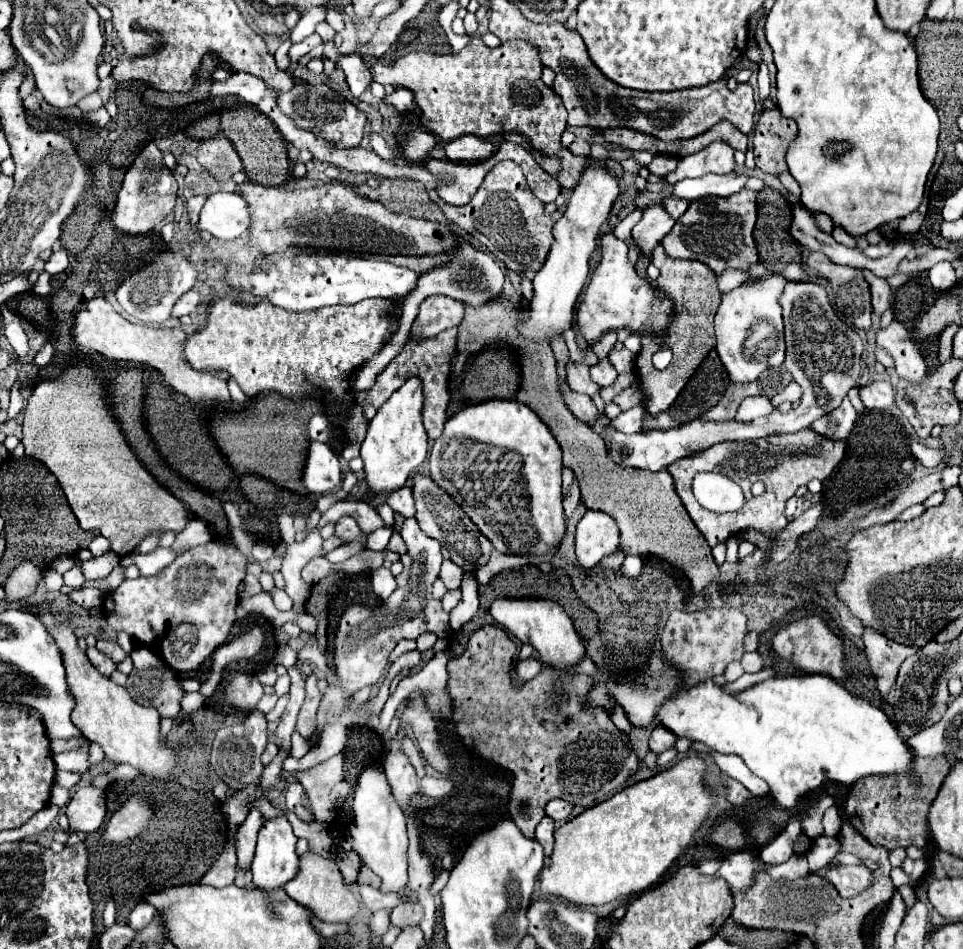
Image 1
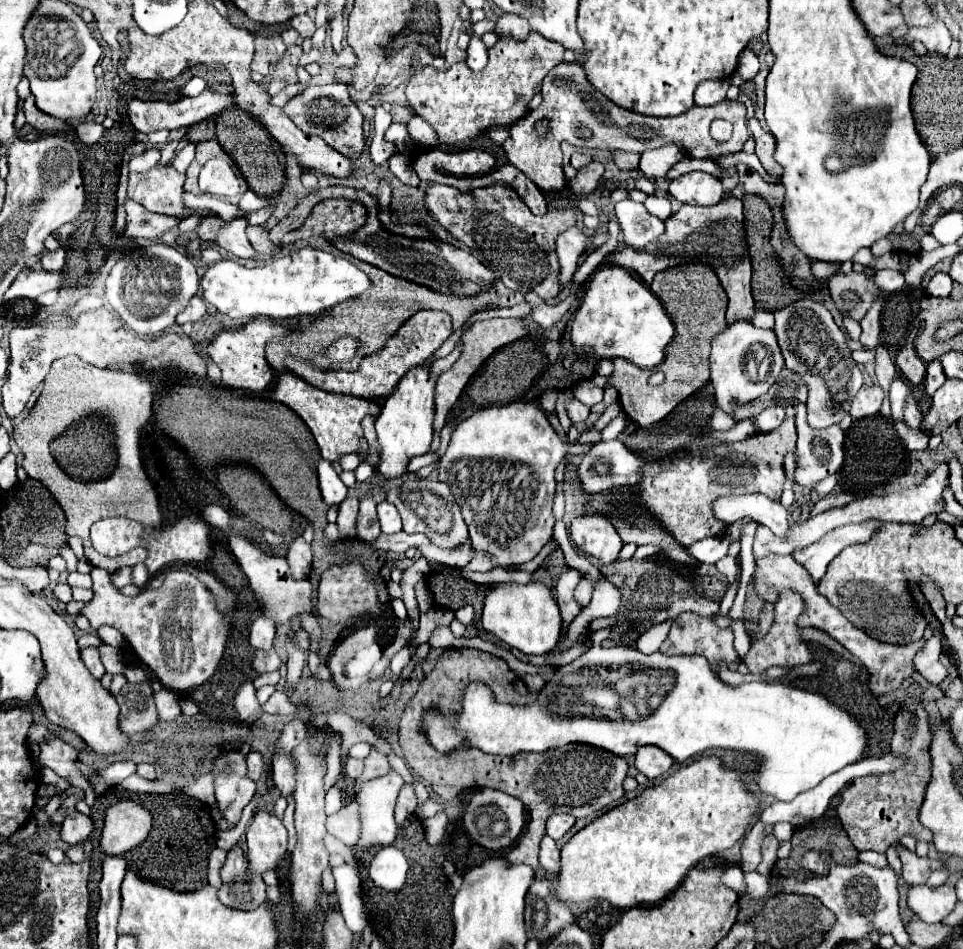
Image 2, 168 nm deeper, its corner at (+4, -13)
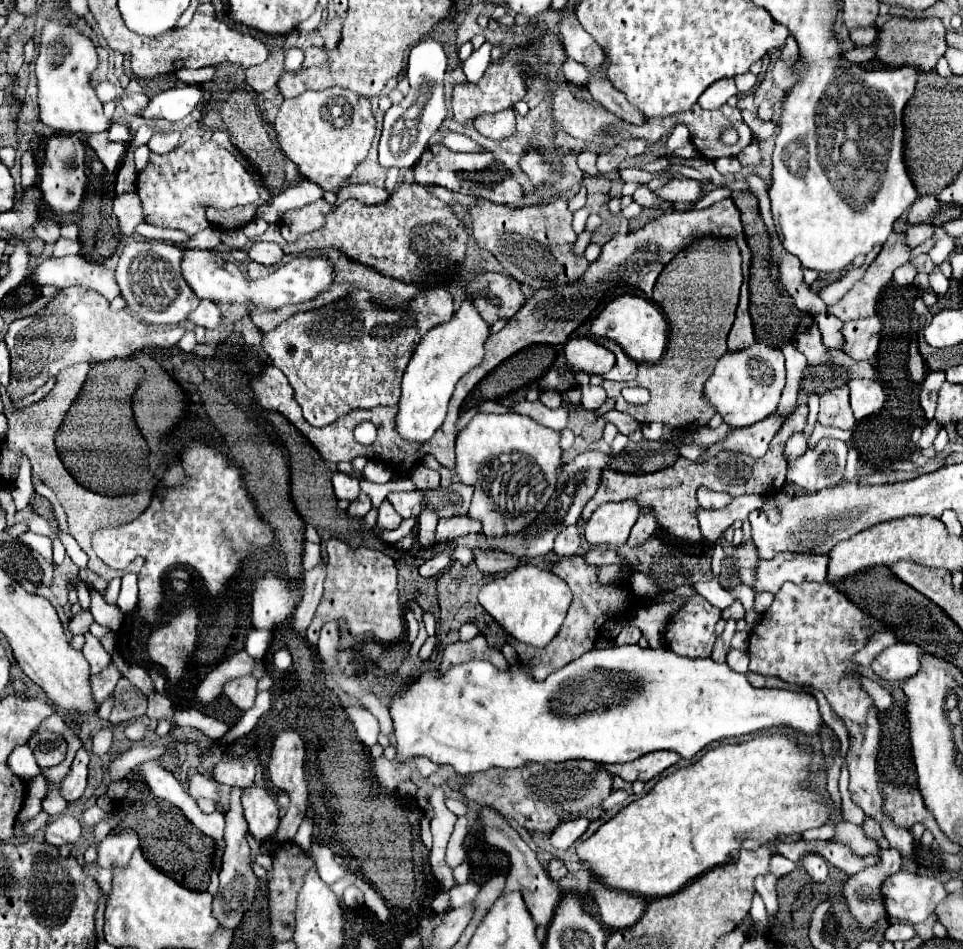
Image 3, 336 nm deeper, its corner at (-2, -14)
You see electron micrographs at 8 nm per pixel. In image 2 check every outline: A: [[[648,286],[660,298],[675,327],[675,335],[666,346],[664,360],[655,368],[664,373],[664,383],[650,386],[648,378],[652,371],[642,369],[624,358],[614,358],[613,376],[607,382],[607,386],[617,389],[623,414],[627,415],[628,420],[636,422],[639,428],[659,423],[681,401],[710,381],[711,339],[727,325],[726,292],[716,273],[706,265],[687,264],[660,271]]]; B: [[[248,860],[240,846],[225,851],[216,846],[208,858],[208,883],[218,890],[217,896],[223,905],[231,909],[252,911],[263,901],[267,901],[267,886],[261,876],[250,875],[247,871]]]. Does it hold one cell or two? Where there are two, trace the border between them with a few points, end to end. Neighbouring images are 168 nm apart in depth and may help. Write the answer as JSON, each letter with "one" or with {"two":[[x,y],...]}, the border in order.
{"A":"one","B":{"two":[[228,851],[220,869],[218,889]]}}

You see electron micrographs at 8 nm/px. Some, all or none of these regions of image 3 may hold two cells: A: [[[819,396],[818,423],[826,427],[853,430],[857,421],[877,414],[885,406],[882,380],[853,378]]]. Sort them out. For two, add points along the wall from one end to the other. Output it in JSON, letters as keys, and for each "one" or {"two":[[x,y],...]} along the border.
{"A":{"two":[[845,383],[848,388],[850,409],[856,421]]}}

